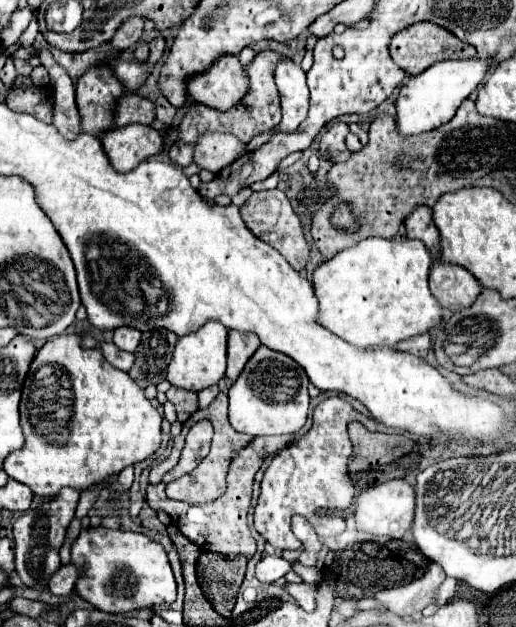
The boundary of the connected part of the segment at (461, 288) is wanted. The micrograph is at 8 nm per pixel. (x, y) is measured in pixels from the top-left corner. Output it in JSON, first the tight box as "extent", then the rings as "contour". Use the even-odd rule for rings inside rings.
{"extent":[429,261,483,311],"contour":[[[435,261],[431,265],[429,287],[435,299],[451,311],[461,311],[473,305],[483,289],[467,269],[445,261]]]}

